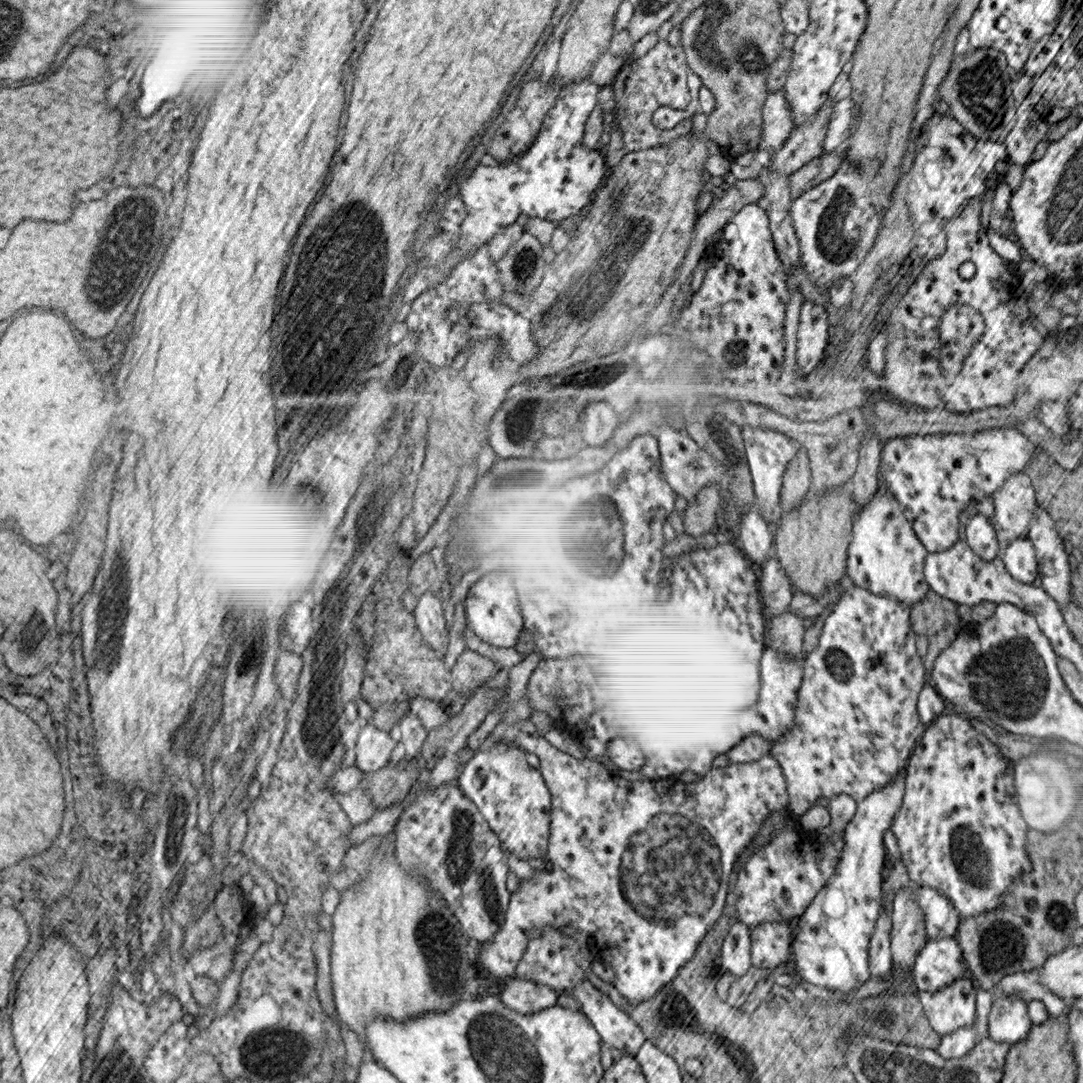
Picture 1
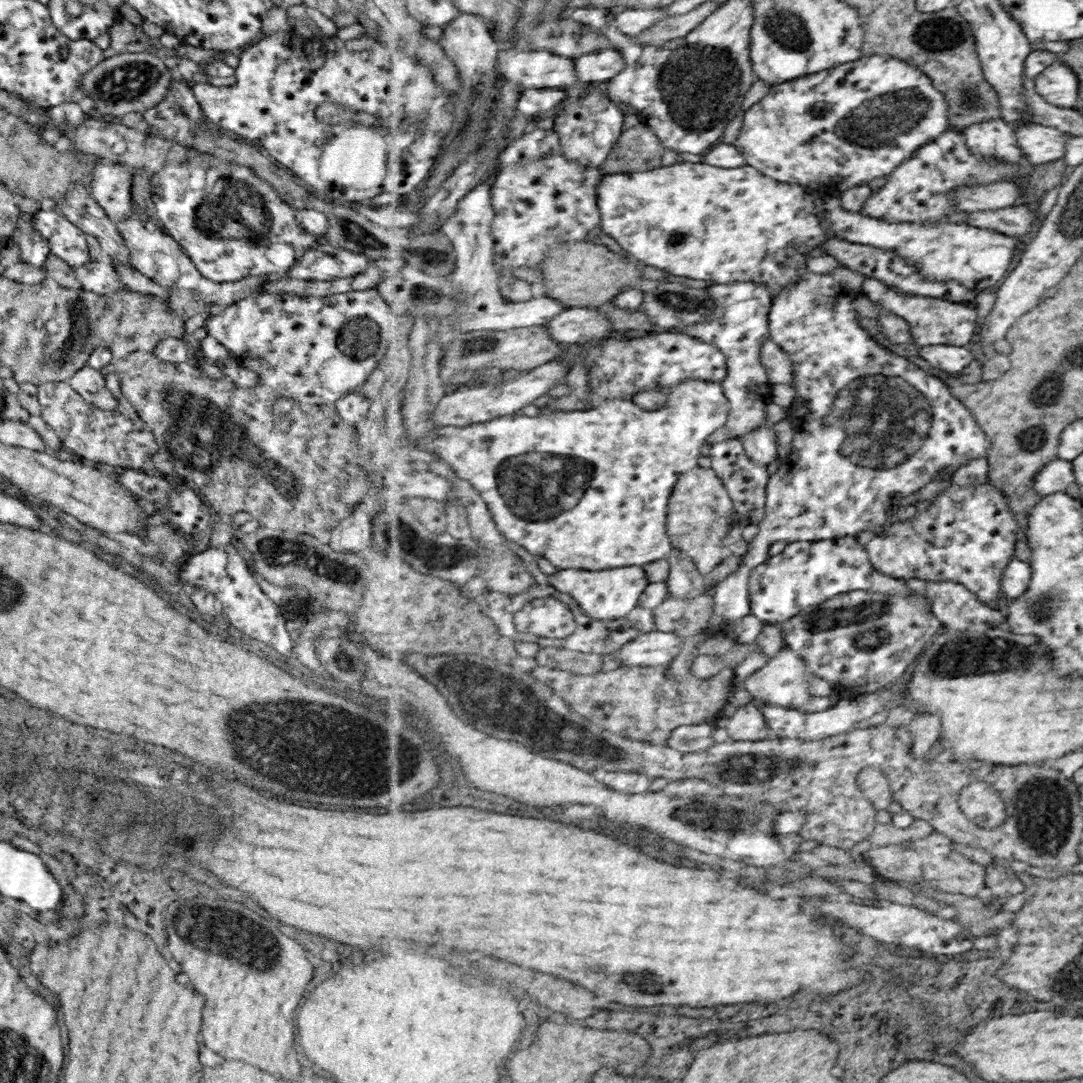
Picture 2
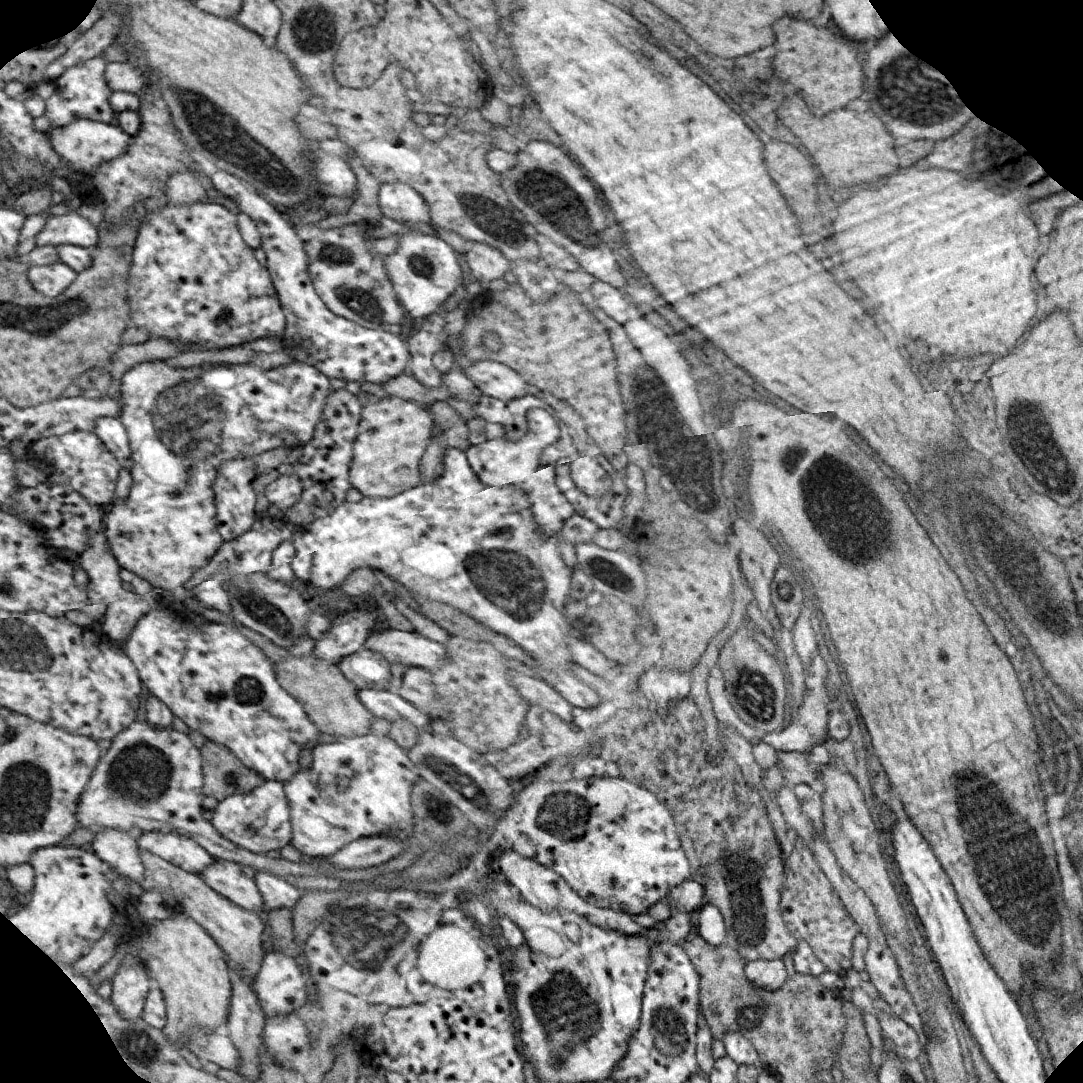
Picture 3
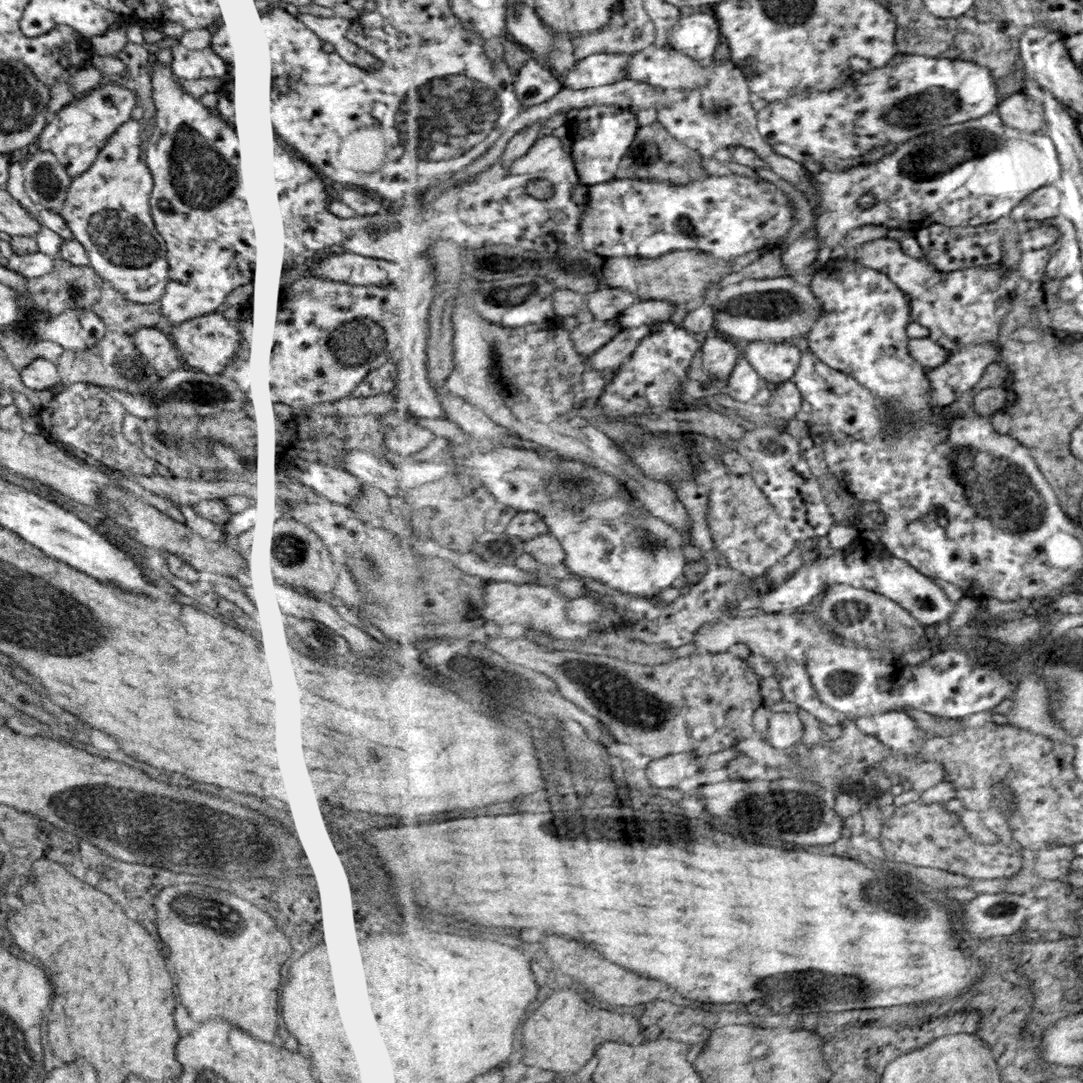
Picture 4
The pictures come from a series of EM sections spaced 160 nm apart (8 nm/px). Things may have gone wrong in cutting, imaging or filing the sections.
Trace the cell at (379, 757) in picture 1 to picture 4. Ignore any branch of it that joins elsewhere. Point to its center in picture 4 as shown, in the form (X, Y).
(786, 731)

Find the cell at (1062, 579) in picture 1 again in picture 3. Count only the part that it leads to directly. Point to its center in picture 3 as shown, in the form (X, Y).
(116, 848)

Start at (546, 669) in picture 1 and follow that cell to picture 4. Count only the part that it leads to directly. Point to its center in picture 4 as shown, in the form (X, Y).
(749, 530)

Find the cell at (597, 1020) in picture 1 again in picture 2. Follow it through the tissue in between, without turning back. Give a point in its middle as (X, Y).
(1055, 478)

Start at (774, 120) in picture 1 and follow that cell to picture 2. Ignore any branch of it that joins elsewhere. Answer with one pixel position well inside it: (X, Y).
(98, 276)

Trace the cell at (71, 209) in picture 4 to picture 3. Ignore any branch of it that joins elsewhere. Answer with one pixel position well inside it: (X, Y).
(661, 1054)

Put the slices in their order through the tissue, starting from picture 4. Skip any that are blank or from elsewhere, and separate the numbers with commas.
4, 3, 2, 1

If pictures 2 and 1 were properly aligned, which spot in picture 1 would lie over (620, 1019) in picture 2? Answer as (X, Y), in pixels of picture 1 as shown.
(67, 634)

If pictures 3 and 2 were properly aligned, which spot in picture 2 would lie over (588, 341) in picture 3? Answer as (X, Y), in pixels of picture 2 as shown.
(629, 733)

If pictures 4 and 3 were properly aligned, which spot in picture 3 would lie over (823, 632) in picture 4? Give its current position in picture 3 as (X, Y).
(390, 305)

